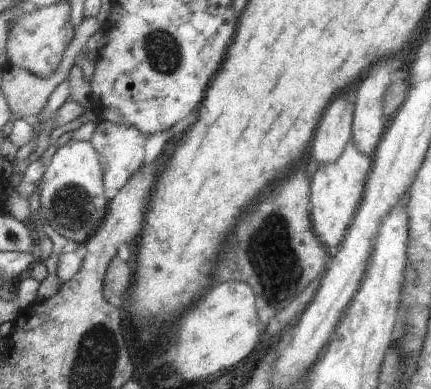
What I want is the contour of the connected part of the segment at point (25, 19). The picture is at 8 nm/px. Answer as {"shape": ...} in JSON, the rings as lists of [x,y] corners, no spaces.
{"shape":[[[69,1],[37,8],[31,14],[19,14],[19,16],[15,16],[11,32],[9,32],[6,65],[17,64],[17,66],[33,72],[39,78],[49,78],[64,61],[65,52],[75,38],[74,31]]]}

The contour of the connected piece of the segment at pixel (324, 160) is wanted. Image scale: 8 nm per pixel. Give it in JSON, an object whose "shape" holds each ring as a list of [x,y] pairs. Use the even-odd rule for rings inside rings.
{"shape":[[[337,96],[325,108],[311,140],[311,158],[317,168],[335,162],[341,156],[351,136],[352,114],[353,103],[345,100],[345,96]]]}

